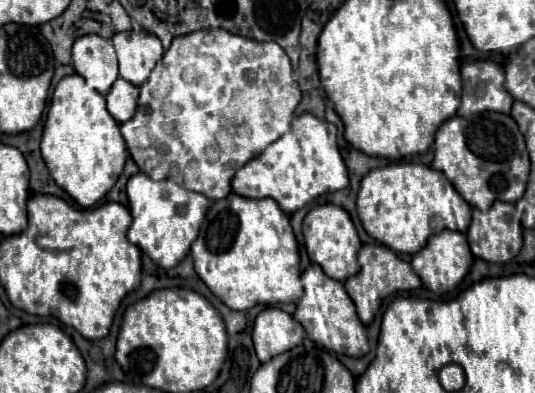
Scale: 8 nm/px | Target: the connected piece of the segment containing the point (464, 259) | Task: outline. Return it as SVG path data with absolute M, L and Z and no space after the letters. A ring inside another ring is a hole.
M445 229L439 235L433 235L429 239L429 243L419 253L413 255L411 265L429 291L433 291L435 295L445 295L445 293L453 291L455 287L459 287L463 277L469 273L469 269L473 265L473 253L469 251L469 245L465 243L463 233Z

